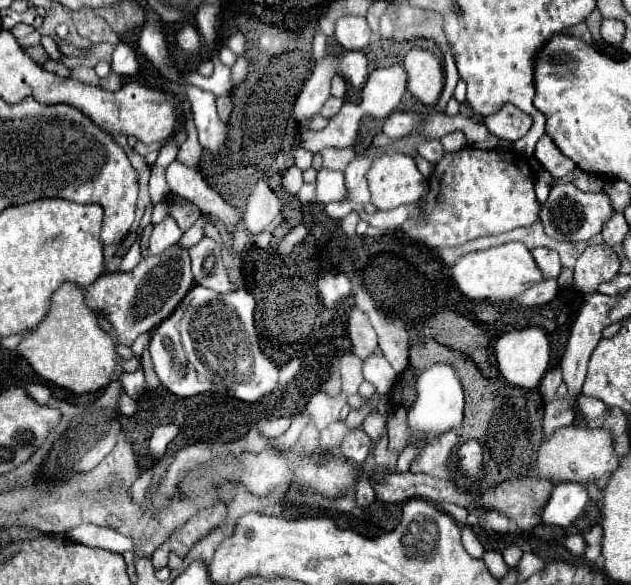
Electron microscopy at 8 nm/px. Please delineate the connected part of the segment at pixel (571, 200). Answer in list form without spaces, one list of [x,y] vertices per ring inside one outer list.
[[[557,184],[545,206],[541,208],[541,222],[545,226],[545,232],[555,240],[567,240],[567,242],[585,242],[591,236],[601,232],[601,226],[615,214],[615,208],[605,192],[581,192],[573,184]]]

